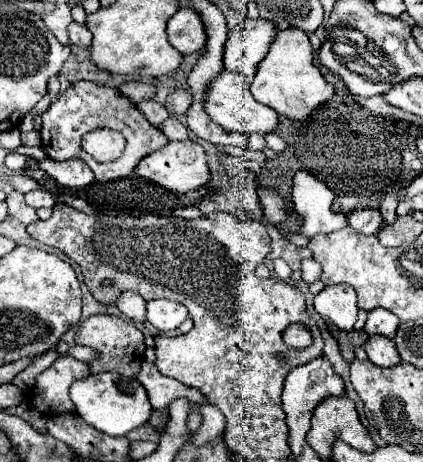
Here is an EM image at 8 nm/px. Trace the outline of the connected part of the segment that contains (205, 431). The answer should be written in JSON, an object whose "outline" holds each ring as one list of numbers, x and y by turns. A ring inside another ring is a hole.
{"outline":[[188,402,188,404,190,404,190,412,200,412,202,416,202,426,194,432,192,444,200,446,206,442,216,442,222,436,226,426,222,412,212,404,194,404,194,402]]}

